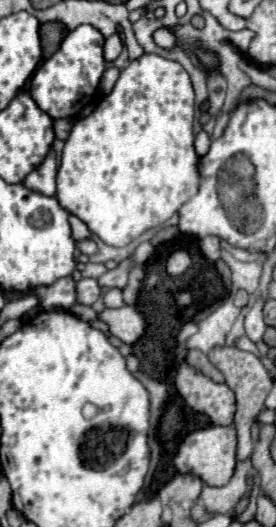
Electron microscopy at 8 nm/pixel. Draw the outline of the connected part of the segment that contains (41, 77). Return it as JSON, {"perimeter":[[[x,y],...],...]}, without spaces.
{"perimeter":[[[78,26],[72,30],[56,54],[52,54],[48,60],[42,62],[42,66],[34,72],[30,94],[36,100],[36,104],[54,120],[56,118],[74,118],[78,116],[98,94],[100,76],[106,70],[104,64],[104,36],[94,26]]]}

